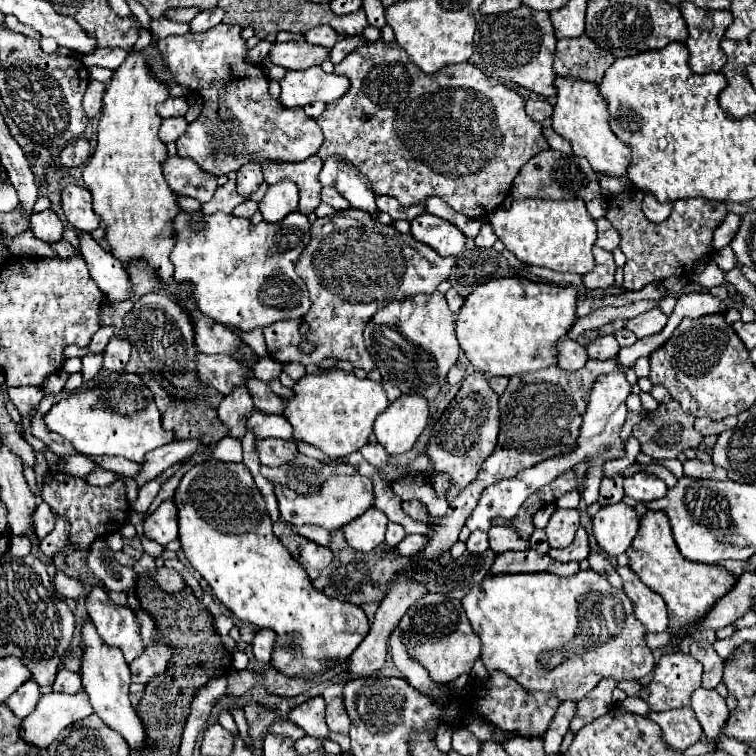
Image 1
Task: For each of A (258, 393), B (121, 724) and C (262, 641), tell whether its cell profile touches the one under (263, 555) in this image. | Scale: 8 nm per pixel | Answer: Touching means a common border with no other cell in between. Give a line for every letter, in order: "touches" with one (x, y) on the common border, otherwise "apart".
A: apart
B: apart
C: touches (274, 641)

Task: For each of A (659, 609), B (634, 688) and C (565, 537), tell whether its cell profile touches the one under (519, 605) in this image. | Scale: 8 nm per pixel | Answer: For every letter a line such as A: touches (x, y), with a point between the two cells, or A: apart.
A: touches (634, 611)
B: touches (629, 680)
C: apart

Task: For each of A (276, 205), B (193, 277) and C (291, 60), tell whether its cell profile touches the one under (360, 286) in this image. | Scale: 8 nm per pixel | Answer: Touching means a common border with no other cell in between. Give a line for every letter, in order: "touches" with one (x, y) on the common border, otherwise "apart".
A: apart
B: touches (303, 281)
C: apart

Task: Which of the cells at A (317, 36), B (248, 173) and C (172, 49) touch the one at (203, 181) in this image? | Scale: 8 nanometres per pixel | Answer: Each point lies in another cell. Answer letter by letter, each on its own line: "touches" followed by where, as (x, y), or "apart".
A: apart
B: apart
C: touches (197, 165)

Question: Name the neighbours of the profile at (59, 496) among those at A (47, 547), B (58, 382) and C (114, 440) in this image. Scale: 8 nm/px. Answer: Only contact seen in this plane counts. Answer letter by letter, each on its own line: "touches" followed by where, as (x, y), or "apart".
A: touches (69, 523)
B: apart
C: apart

